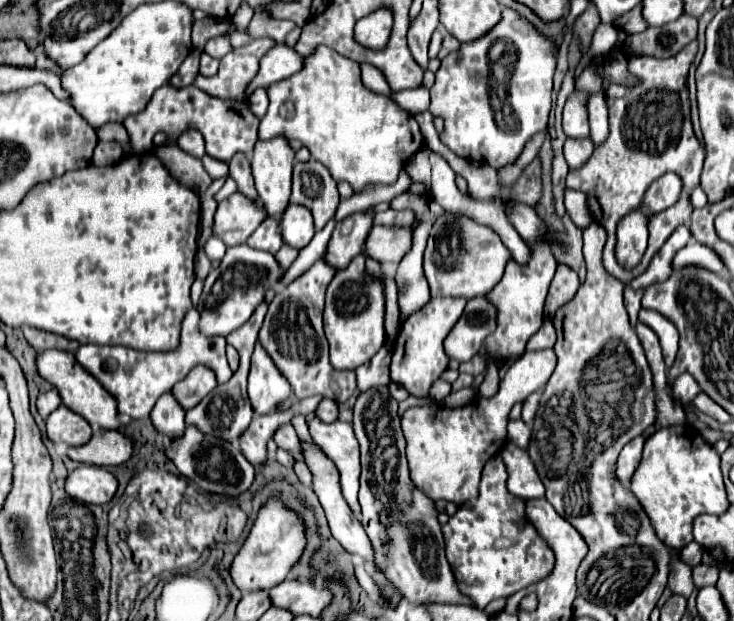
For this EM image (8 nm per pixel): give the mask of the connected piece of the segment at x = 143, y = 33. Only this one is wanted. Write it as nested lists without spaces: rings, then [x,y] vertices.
[[[183,2],[143,4],[97,44],[83,62],[65,70],[63,88],[71,94],[73,108],[93,126],[123,122],[125,116],[141,112],[153,92],[169,82],[191,50],[193,10]]]

